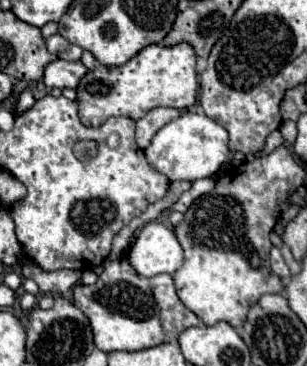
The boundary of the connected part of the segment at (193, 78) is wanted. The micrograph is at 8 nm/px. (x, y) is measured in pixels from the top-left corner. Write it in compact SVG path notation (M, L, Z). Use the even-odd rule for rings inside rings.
M188 42L176 46L150 44L122 66L96 64L94 70L86 72L76 92L84 126L100 126L112 116L130 116L138 120L156 106L186 110L196 102L198 92L196 52Z

